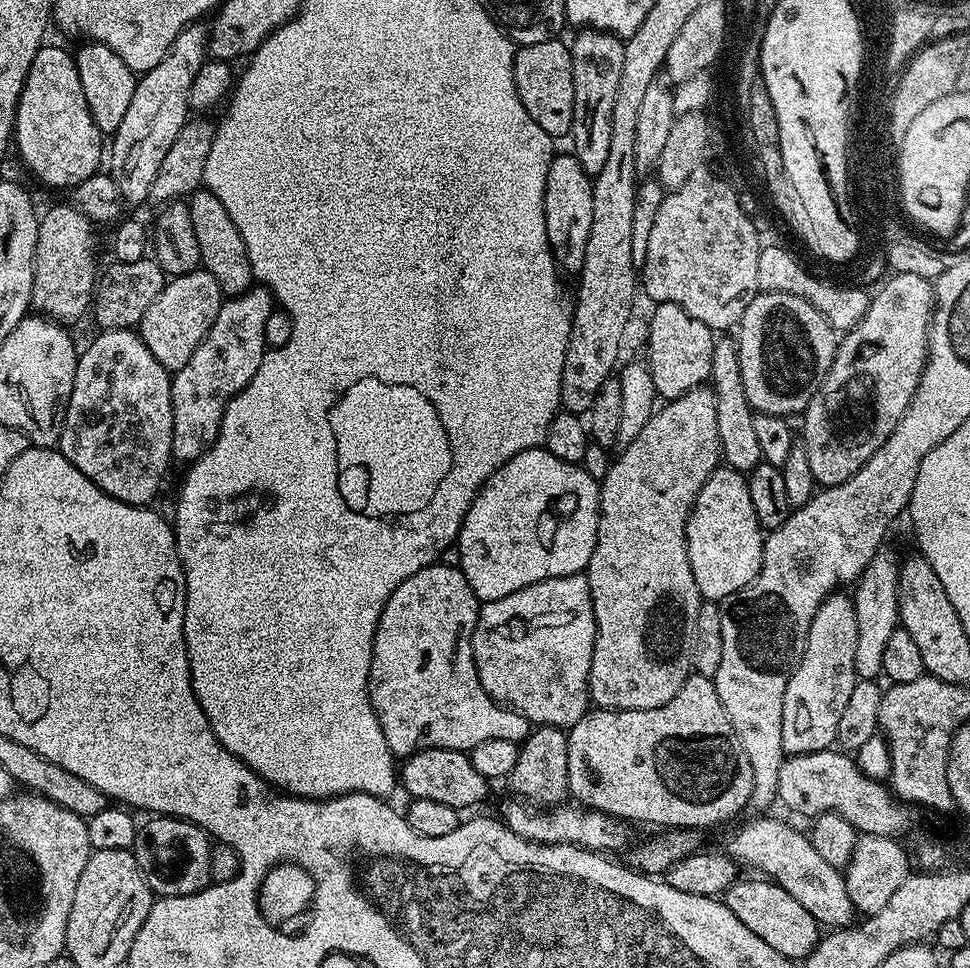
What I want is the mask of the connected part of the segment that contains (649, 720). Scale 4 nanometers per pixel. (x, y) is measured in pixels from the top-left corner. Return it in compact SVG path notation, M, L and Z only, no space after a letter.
M688 676L686 682L662 706L654 706L650 710L622 710L621 708L597 708L585 712L584 716L568 734L568 791L577 805L592 809L593 812L605 812L608 816L616 816L625 822L637 820L640 824L657 824L660 830L697 830L696 828L712 828L715 824L724 824L732 820L745 807L749 807L754 786L754 770L750 770L750 758L746 758L746 750L742 750L742 742L738 742L738 734L734 734L734 726L730 726L730 718L718 698L716 682L710 676Z

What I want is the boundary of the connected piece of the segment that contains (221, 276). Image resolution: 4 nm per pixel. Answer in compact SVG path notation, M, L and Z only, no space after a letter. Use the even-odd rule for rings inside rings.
M207 190L193 192L187 205L190 223L194 226L194 238L198 238L201 265L204 271L214 274L214 282L218 282L221 293L225 297L237 296L253 287L250 254L246 254L246 242L242 242L242 234L238 234L238 226L234 226L226 206L222 206L222 202L218 202L218 198Z

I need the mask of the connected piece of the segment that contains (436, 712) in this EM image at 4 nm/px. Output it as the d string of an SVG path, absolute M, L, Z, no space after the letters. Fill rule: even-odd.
M444 563L427 564L390 594L374 634L368 693L374 714L382 726L386 746L396 758L407 758L424 748L449 748L471 753L474 746L490 742L490 738L503 738L505 742L519 745L530 731L526 717L513 708L505 708L486 694L472 653L472 635L481 601L477 600L474 590L470 590L470 582L466 582L459 567L452 565L451 568Z

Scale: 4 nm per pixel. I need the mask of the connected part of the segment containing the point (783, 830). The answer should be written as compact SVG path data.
M752 820L729 838L726 852L737 865L749 864L760 871L757 873L782 886L782 890L810 910L817 924L825 929L847 928L853 923L852 916L857 915L857 910L848 897L843 871L830 866L830 862L814 850L811 839L798 829L780 820Z

